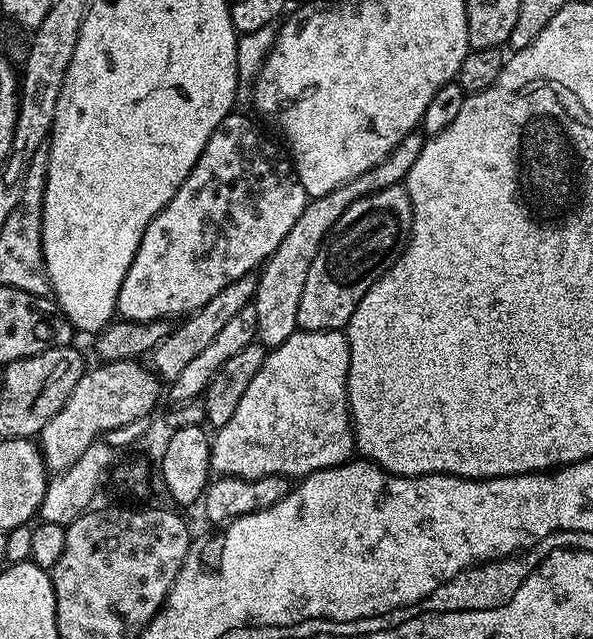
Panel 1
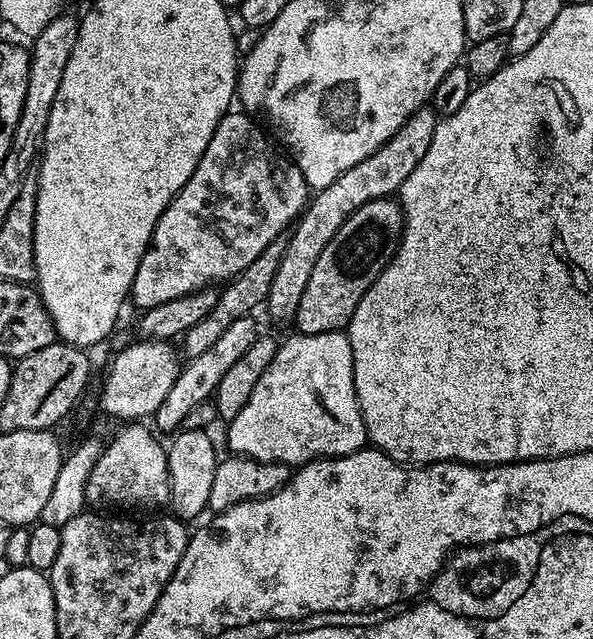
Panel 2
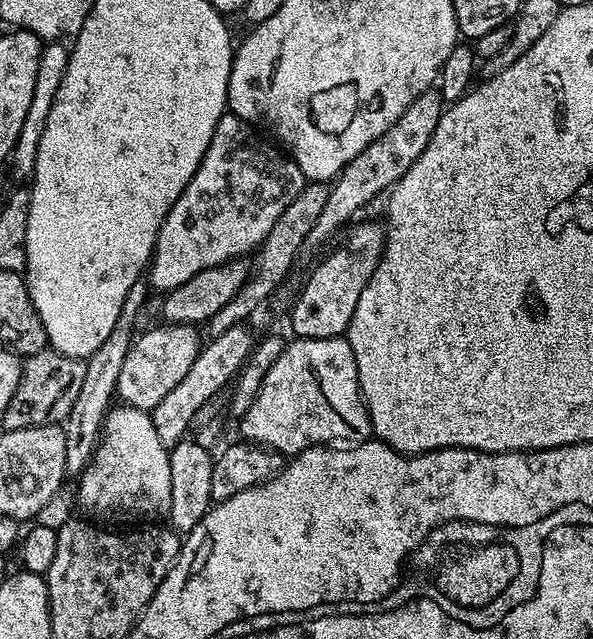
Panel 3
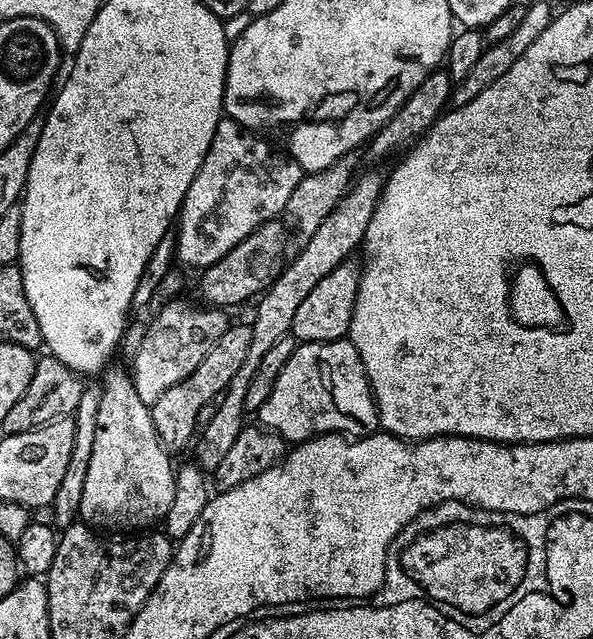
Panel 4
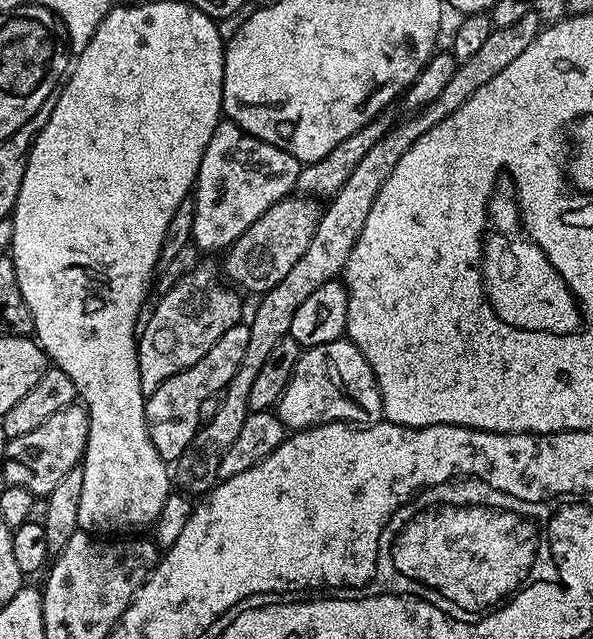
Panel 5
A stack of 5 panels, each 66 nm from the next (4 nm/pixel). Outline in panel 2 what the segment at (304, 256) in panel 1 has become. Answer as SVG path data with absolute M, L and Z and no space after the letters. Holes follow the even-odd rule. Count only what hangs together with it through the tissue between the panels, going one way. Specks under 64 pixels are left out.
M431 106L419 108L407 122L370 158L362 158L358 166L350 166L330 186L319 189L309 199L305 209L300 213L298 221L287 237L288 245L282 254L282 262L278 262L278 274L270 282L270 292L266 301L266 309L276 320L295 321L298 302L302 302L302 294L306 291L306 282L310 282L310 274L314 270L314 262L318 262L318 254L326 250L330 238L358 210L358 206L366 206L366 202L374 202L399 193L401 186L414 174L414 166L422 162L426 150L430 150L430 142L434 142L434 130L438 117Z

